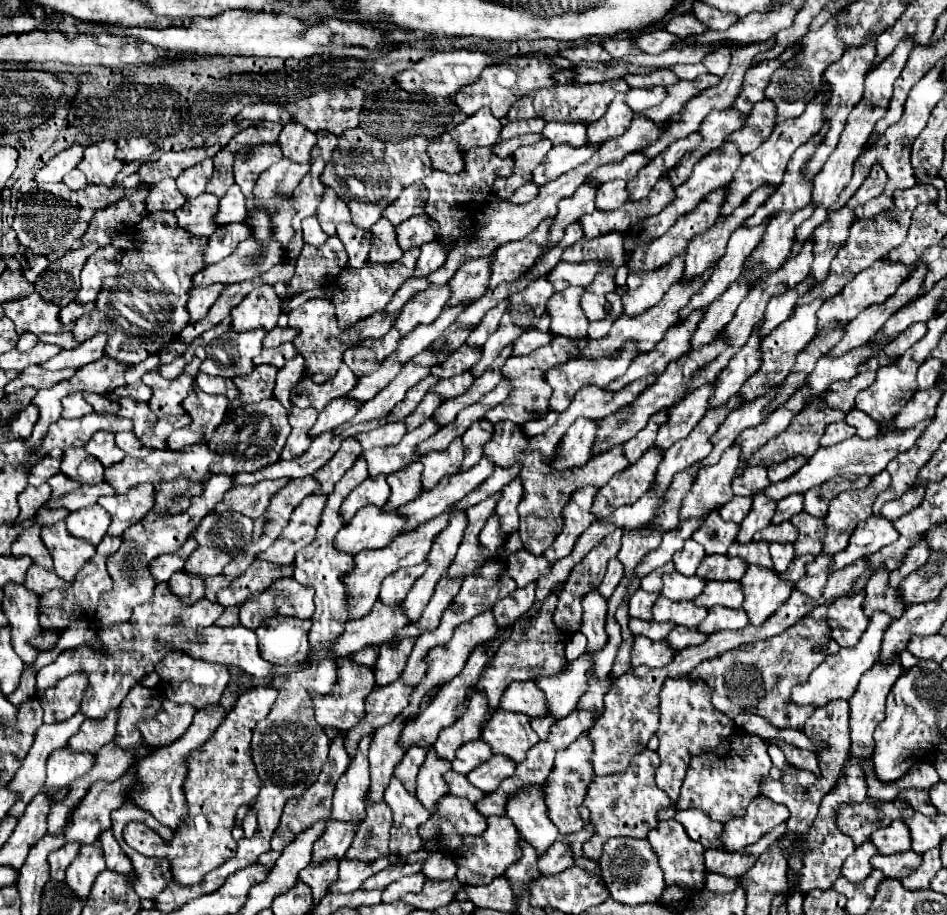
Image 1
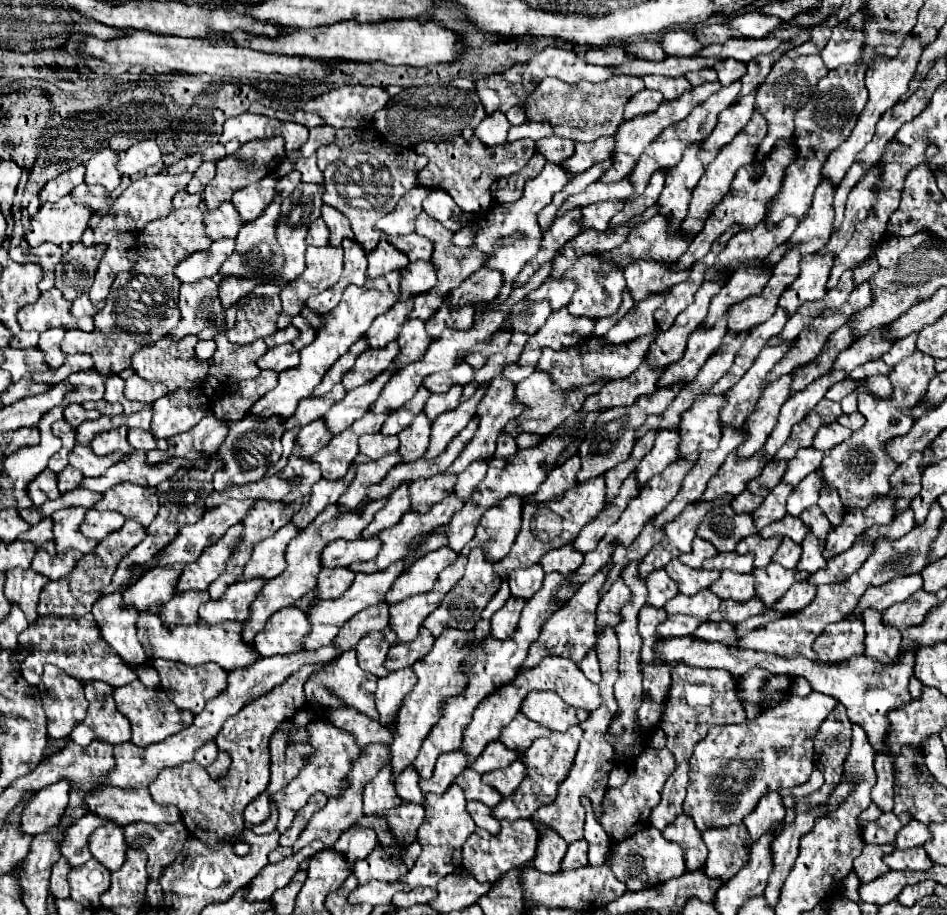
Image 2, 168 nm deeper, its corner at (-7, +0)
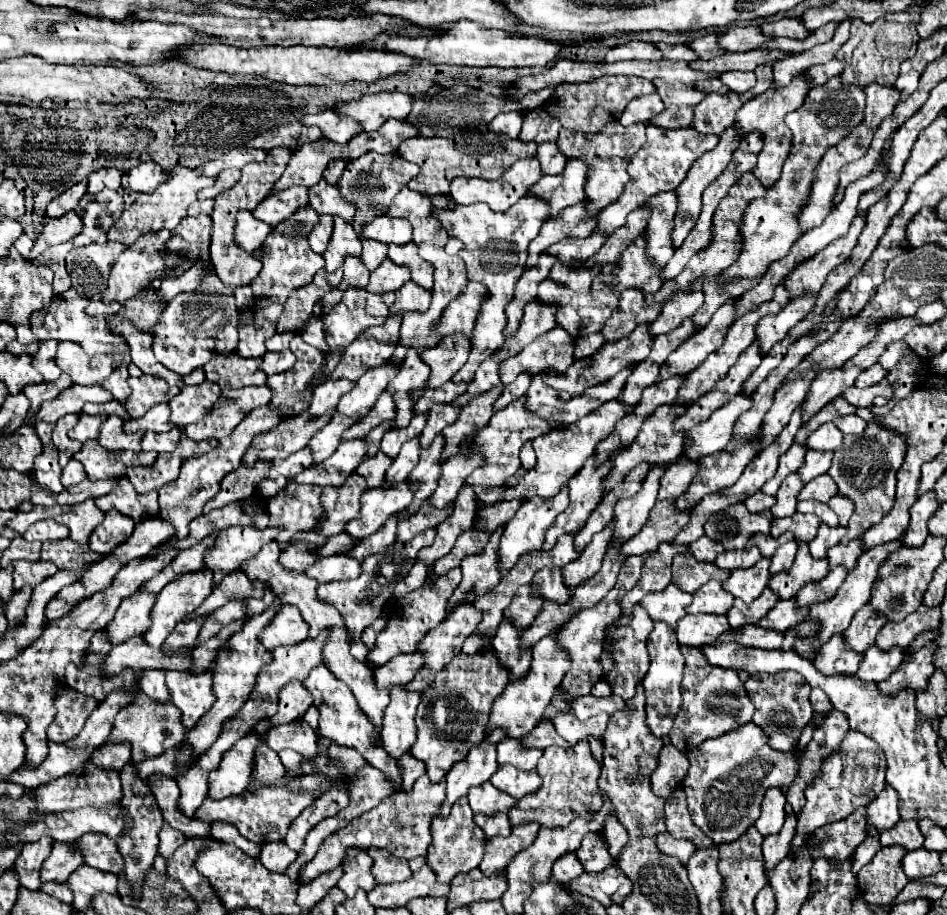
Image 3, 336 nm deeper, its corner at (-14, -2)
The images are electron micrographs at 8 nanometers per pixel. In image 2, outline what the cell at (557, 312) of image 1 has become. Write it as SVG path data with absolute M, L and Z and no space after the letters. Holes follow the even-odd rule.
M567 309L553 311L547 319L547 323L531 337L531 347L553 347L563 349L569 345L581 343L585 337L591 335L595 329L595 321L589 317L571 317Z

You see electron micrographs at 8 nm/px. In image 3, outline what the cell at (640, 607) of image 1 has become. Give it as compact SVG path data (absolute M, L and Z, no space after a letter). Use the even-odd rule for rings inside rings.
M654 623L654 631L648 637L648 653L650 653L650 669L646 679L642 681L644 693L646 693L646 725L650 727L650 733L654 737L666 737L672 729L674 715L678 713L682 705L680 697L680 681L684 671L684 657L680 653L680 645L676 639L676 633L666 623Z

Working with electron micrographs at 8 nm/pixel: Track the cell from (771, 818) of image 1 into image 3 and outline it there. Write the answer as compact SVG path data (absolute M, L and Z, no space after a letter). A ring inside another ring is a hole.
M770 787L770 791L766 791L766 797L762 799L762 813L760 813L758 821L754 823L754 827L764 837L780 831L780 827L784 823L784 817L786 817L784 805L786 805L784 793L778 787Z

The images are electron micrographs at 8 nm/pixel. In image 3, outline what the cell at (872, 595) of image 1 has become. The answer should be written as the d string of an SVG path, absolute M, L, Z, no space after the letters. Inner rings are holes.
M870 645L864 651L864 659L856 675L866 683L880 683L886 677L890 677L890 673L896 671L900 663L902 663L902 649L894 647L890 651L880 651L876 645Z

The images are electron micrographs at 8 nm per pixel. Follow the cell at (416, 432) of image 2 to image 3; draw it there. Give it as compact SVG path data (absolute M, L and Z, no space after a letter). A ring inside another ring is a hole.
M418 437L406 441L394 459L392 467L386 473L386 487L394 487L402 481L406 481L406 475L418 465L418 455L420 455L420 443Z

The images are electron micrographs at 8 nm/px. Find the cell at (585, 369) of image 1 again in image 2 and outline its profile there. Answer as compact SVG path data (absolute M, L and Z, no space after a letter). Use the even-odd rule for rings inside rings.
M535 371L531 377L523 379L517 387L515 387L515 395L521 403L525 403L529 409L525 409L513 423L509 423L505 427L507 433L511 433L513 437L519 431L527 431L527 433L537 433L541 437L547 437L551 431L555 431L569 415L573 415L575 411L581 409L585 397L597 393L603 385L585 385L583 389L575 389L575 393L559 393L559 389L555 389L555 381L551 381L551 373L539 373Z

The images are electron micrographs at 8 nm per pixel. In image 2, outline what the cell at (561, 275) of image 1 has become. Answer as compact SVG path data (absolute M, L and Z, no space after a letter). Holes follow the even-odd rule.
M549 277L539 289L531 291L527 299L529 301L547 299L551 303L551 309L557 311L563 305L567 305L567 301L571 301L571 293L575 293L575 281L555 281L553 277Z

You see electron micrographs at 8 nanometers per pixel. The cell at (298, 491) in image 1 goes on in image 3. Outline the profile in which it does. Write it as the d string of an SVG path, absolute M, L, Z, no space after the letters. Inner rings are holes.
M230 527L222 533L218 533L218 543L206 551L204 567L208 571L214 571L214 585L218 585L226 575L238 569L238 565L244 559L250 559L258 555L262 545L274 541L278 535L278 529L266 527L264 531L248 527Z

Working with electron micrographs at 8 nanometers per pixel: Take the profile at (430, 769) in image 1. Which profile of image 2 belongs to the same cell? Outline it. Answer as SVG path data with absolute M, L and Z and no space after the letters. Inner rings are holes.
M451 783L443 795L429 793L425 821L417 831L417 841L421 843L423 851L417 857L413 869L407 875L403 875L399 881L403 881L403 885L407 885L411 889L435 887L441 877L445 877L461 867L461 847L463 847L465 839L471 835L471 831L475 831L475 829L477 829L477 825L473 823L471 815L465 809L465 795L463 795L463 789L459 789L459 785Z

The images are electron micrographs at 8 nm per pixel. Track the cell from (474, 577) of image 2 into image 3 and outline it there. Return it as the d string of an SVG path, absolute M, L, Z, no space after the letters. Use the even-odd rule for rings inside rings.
M460 605L454 613L450 613L450 617L446 621L442 621L438 627L434 627L434 631L428 631L426 639L422 639L422 643L418 643L418 651L422 651L422 655L424 655L422 671L418 671L418 675L406 685L406 691L424 691L434 681L436 673L442 671L442 667L456 655L456 649L462 649L464 639L476 631L480 621L482 621L480 611L476 611L472 605Z

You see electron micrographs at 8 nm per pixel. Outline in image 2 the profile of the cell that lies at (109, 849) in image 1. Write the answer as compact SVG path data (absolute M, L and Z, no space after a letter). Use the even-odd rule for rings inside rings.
M107 823L99 827L89 837L91 853L97 861L101 861L109 871L117 871L127 857L127 845L123 841L123 831L115 829L115 825Z

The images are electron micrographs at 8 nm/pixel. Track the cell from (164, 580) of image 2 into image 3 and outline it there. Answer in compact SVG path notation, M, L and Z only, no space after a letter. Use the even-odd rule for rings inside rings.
M142 591L124 599L106 629L110 631L110 643L118 645L134 635L144 633L150 627L150 611L154 607L154 599L156 597L152 593Z

